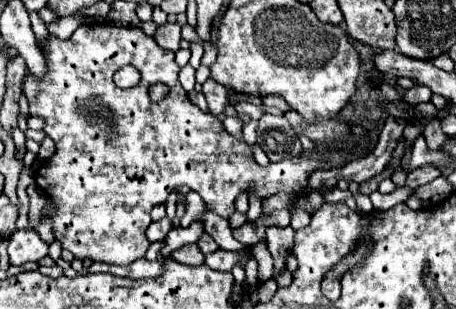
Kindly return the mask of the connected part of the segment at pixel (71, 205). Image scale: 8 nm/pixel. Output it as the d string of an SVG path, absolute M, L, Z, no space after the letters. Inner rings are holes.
M109 22L81 24L69 40L49 34L39 48L45 54L47 72L43 80L27 74L23 80L23 94L29 100L31 116L41 116L45 120L43 132L57 142L57 152L37 170L35 182L57 206L53 212L55 238L79 260L91 258L95 262L127 266L133 260L143 258L149 248L145 230L151 224L151 208L167 202L167 194L175 188L189 186L199 192L207 210L215 210L219 216L229 218L235 212L235 198L239 192L253 190L259 198L277 192L309 194L313 192L307 184L309 174L319 168L337 166L335 158L327 164L319 164L307 156L287 158L271 168L257 166L251 158L251 148L243 140L229 136L219 118L201 112L189 102L187 92L179 84L175 54L159 48L153 36L147 36L141 28L113 26ZM125 64L131 64L141 72L141 82L127 90L117 88L113 82L113 74ZM155 82L165 82L171 88L169 96L161 102L151 102L147 92Z

